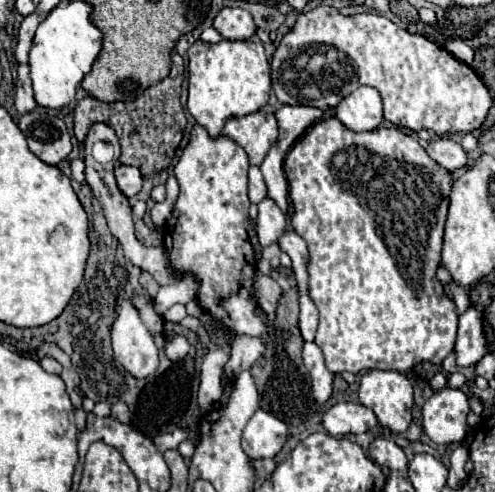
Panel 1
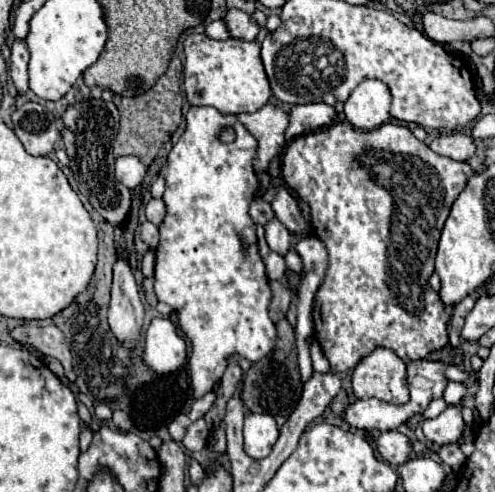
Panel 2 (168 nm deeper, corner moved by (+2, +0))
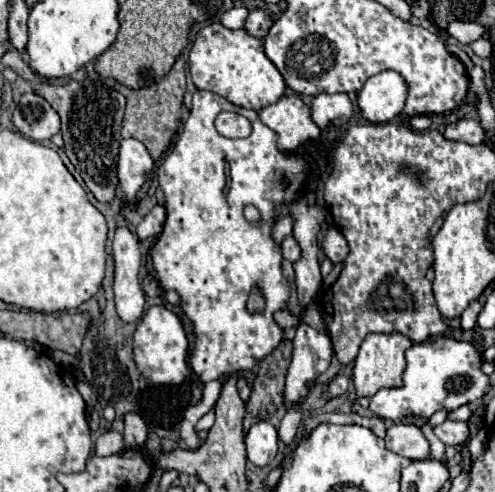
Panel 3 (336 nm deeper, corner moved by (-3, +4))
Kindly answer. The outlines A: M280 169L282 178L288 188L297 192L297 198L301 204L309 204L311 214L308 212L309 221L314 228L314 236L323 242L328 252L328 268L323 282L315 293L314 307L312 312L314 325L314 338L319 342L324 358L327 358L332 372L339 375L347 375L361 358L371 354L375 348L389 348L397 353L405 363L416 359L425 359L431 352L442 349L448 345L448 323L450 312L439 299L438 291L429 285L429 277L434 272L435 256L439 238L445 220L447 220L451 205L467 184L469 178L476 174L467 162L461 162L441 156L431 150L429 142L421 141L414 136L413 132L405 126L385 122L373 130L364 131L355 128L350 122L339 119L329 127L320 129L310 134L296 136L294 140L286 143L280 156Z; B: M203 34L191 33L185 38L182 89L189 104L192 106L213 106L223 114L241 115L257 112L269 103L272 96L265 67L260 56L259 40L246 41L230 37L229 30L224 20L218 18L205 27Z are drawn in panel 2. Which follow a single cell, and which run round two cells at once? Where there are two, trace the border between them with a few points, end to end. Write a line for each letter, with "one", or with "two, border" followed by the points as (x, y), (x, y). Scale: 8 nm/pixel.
A: one
B: two, border (204, 33), (214, 39), (230, 37)

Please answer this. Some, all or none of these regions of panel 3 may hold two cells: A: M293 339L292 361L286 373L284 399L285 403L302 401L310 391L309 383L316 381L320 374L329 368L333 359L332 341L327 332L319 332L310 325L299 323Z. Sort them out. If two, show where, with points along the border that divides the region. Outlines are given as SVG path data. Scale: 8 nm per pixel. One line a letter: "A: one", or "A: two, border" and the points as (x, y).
A: one

